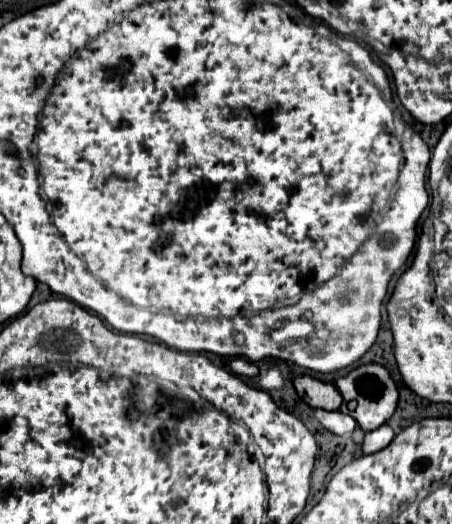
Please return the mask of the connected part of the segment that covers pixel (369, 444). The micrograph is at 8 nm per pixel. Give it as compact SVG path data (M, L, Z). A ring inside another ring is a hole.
M381 425L379 429L365 433L365 439L363 439L361 449L363 449L365 455L373 455L373 453L385 449L393 441L393 437L395 437L393 429L389 425Z

